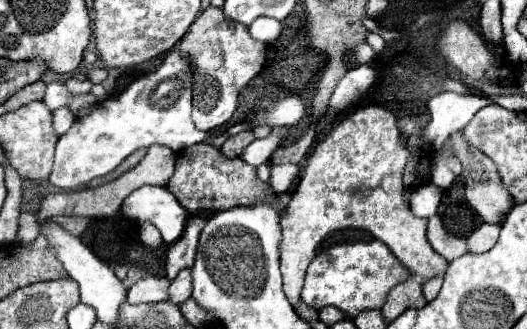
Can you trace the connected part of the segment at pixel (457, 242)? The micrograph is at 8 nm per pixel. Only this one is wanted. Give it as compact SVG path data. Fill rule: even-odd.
M432 215L428 219L426 237L428 237L430 245L436 249L436 253L440 253L448 261L466 253L466 241L460 239L460 237L450 235L446 229L442 229L442 221L440 221L438 215Z

